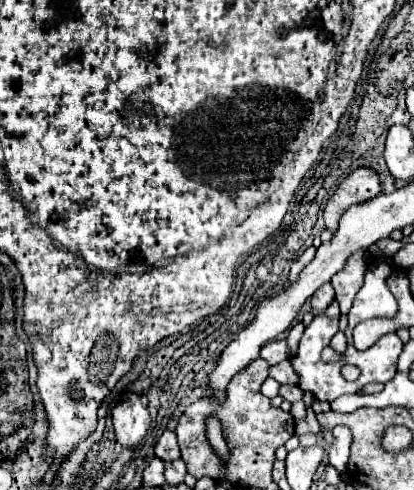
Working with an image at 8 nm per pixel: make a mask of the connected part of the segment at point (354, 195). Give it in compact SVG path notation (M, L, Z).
M366 166L356 168L350 176L346 176L342 180L342 184L332 194L332 198L328 200L328 204L324 208L324 222L326 222L328 230L336 232L340 216L352 204L370 200L370 198L374 198L378 194L380 194L380 180L378 180L376 170L374 168L366 168Z

